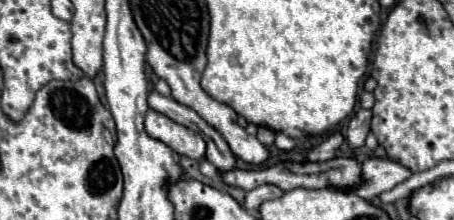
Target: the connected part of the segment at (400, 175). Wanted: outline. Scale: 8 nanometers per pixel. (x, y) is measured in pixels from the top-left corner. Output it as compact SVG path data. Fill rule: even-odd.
M371 157L363 163L363 183L359 189L355 189L355 193L365 201L371 201L379 193L389 191L395 185L407 181L411 175L411 169L403 167L393 159Z

